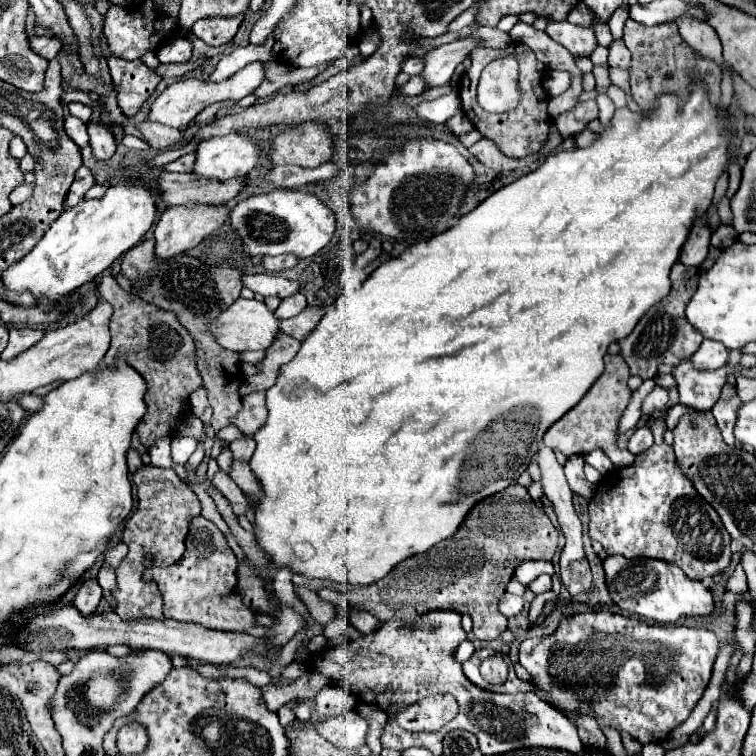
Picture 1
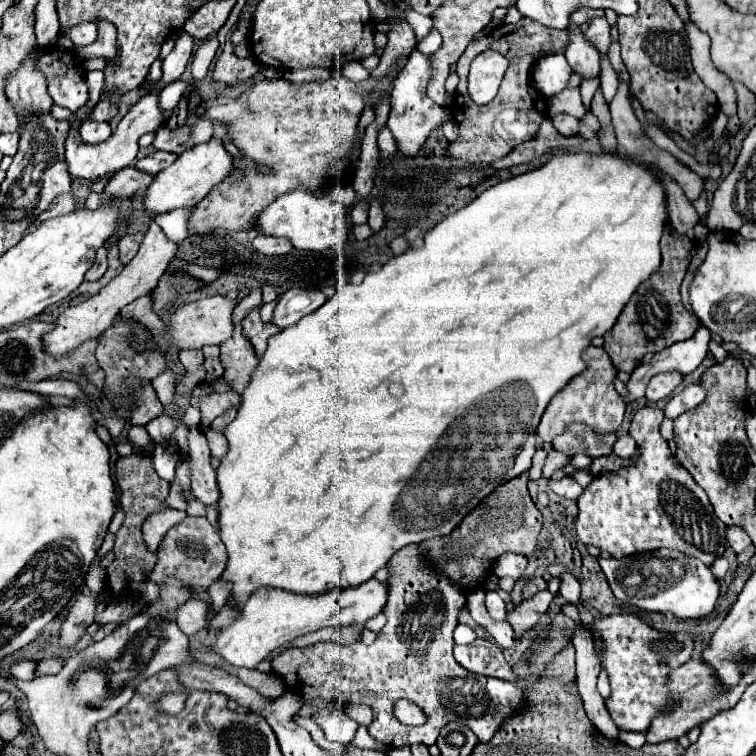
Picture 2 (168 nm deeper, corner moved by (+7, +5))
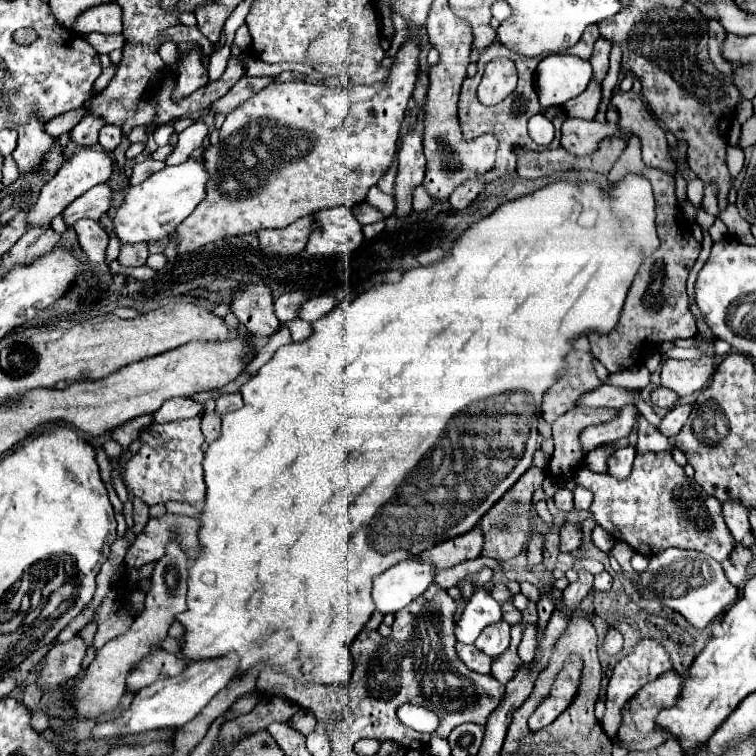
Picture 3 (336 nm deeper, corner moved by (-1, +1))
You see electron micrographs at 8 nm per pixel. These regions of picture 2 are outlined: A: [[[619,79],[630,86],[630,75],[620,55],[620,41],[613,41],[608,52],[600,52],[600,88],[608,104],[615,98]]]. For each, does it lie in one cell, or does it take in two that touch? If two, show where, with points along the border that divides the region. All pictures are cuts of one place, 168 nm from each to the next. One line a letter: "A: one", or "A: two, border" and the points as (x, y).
A: two, border (608, 52), (608, 59), (612, 69), (619, 78)

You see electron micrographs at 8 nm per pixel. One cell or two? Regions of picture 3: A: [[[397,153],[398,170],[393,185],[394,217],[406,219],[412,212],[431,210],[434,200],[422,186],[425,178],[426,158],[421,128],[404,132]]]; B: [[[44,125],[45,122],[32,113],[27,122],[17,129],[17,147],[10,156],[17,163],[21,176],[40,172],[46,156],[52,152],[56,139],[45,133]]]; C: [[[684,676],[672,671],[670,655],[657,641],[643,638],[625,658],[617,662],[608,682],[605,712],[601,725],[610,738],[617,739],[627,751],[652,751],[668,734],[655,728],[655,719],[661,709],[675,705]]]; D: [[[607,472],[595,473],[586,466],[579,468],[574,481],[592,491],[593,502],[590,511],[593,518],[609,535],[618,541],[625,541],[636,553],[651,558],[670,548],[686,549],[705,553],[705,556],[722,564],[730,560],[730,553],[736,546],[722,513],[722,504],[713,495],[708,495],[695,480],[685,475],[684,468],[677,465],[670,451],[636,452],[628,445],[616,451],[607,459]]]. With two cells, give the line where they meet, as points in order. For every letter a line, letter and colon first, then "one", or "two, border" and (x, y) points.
A: two, border (421, 186), (418, 185), (411, 194), (411, 204), (414, 211)
B: one
C: two, border (671, 670), (665, 671), (655, 679), (650, 680), (623, 706), (613, 738)
D: two, border (636, 452), (631, 470), (627, 476), (620, 479), (611, 474), (606, 474)

